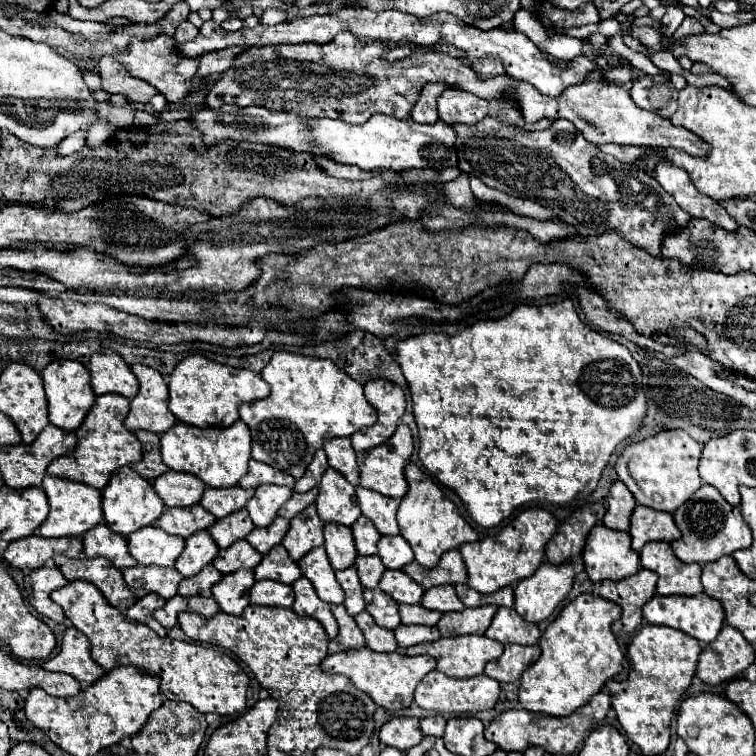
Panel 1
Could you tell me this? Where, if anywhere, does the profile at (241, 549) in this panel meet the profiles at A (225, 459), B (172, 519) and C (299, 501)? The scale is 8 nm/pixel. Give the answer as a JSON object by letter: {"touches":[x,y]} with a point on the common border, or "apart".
{"A":"apart","B":"apart","C":"apart"}

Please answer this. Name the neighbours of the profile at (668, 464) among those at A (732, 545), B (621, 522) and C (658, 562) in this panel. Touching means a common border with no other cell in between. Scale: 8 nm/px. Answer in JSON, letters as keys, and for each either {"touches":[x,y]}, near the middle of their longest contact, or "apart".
{"A":{"touches":[689,498]},"B":{"touches":[628,489]},"C":"apart"}

